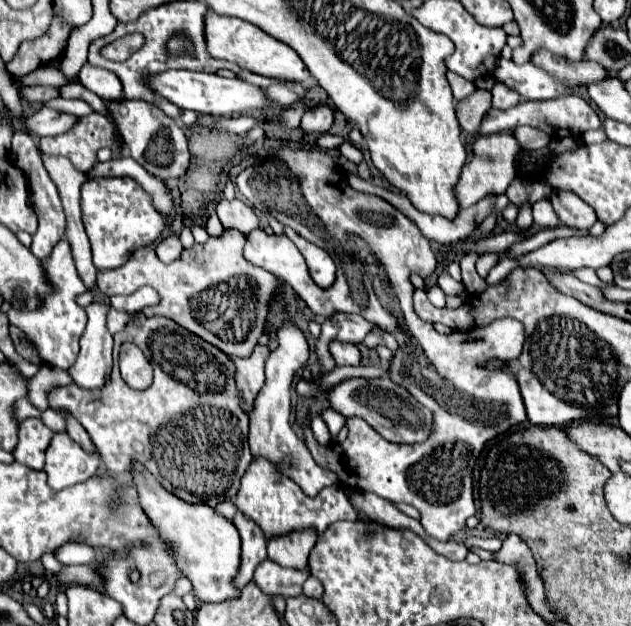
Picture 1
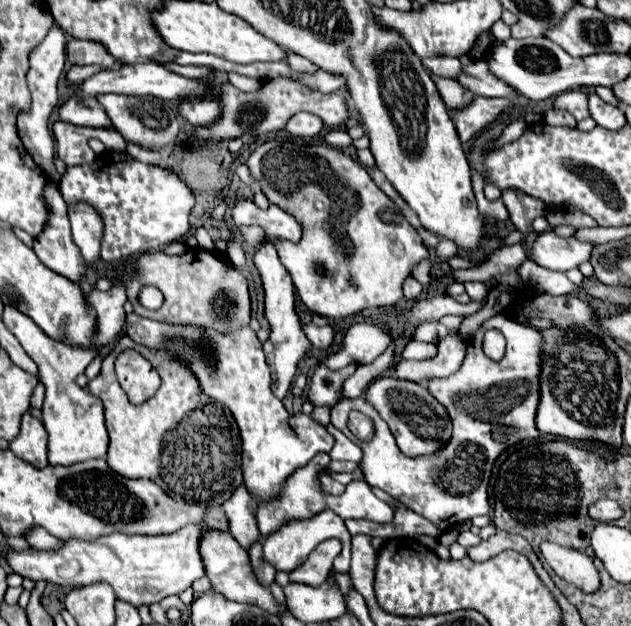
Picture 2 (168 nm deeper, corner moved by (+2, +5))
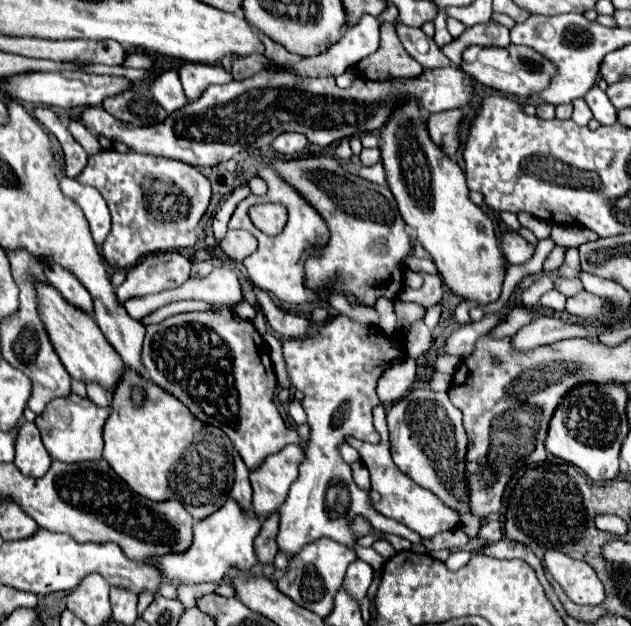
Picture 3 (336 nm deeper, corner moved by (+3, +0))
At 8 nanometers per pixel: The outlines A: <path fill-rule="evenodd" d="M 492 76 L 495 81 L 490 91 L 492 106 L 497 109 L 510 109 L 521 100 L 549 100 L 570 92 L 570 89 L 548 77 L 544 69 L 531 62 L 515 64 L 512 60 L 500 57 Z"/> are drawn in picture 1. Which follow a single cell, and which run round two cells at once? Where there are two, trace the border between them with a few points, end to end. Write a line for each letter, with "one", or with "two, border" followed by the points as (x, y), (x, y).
A: two, border (495, 82), (501, 81), (507, 87), (513, 89), (522, 99)

